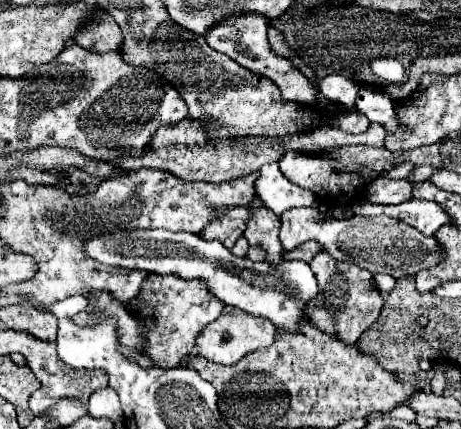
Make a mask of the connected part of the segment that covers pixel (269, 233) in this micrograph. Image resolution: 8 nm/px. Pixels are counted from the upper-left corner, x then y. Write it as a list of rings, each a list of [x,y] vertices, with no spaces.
[[[260,207],[260,209],[252,209],[252,217],[246,225],[246,233],[244,237],[248,239],[248,243],[254,247],[262,247],[266,251],[264,261],[266,263],[282,263],[282,255],[284,255],[284,247],[278,239],[278,215],[274,215],[270,209]]]

